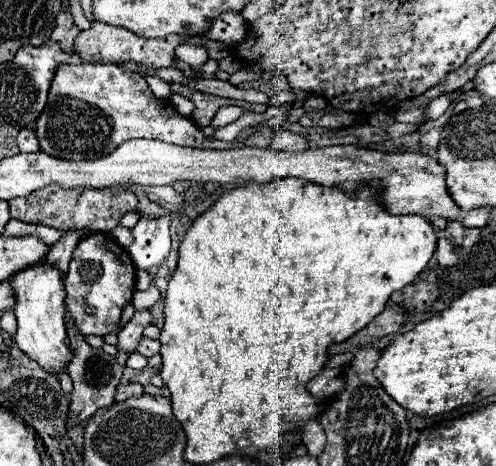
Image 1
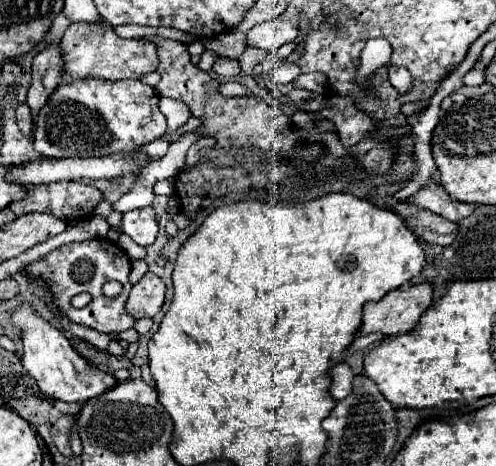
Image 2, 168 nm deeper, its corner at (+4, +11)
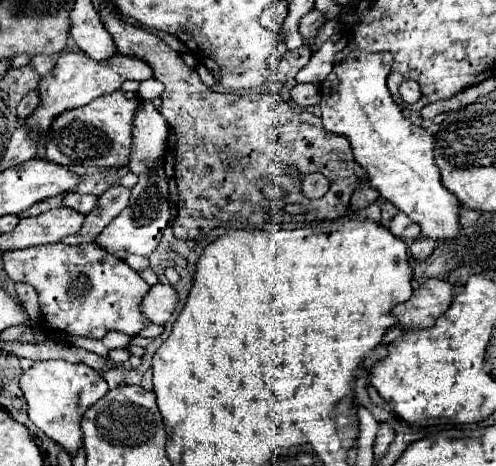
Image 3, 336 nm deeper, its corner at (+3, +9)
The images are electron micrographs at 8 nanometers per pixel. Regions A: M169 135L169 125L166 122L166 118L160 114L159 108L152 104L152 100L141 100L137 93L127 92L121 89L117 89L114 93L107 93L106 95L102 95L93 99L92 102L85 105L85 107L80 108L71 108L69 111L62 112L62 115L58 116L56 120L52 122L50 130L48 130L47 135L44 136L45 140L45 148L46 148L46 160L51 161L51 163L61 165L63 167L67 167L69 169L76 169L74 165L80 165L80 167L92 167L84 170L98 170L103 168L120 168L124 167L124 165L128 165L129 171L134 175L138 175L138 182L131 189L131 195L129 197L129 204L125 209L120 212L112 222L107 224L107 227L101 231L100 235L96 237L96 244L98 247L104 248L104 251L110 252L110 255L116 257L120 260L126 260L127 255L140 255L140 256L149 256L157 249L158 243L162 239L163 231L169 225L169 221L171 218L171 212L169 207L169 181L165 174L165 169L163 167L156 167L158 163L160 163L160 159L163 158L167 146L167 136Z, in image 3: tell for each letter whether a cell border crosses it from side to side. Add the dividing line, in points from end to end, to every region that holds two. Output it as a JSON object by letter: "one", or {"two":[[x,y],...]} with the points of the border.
{"A":{"two":[[140,99],[131,123],[131,143],[127,164]]}}

